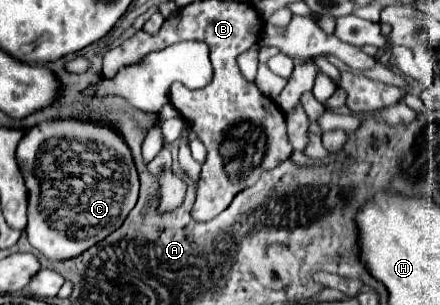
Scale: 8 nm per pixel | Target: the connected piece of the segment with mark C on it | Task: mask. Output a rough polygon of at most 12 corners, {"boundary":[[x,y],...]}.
{"boundary":[[35,125],[16,161],[49,259],[103,241],[137,203],[121,133]]}

